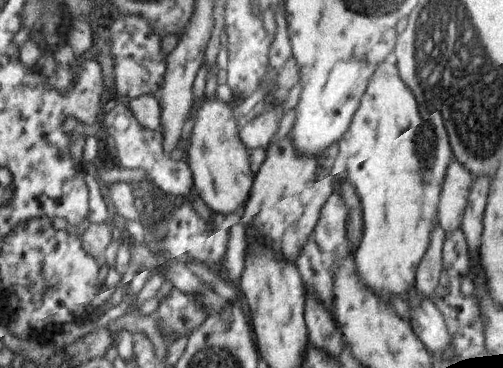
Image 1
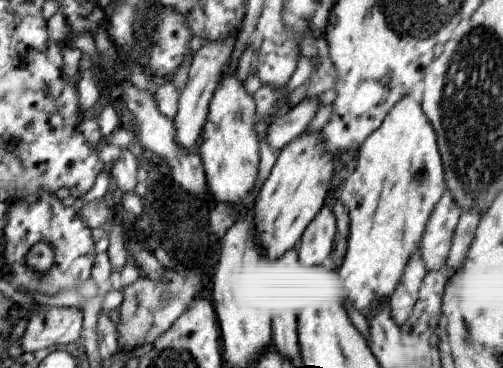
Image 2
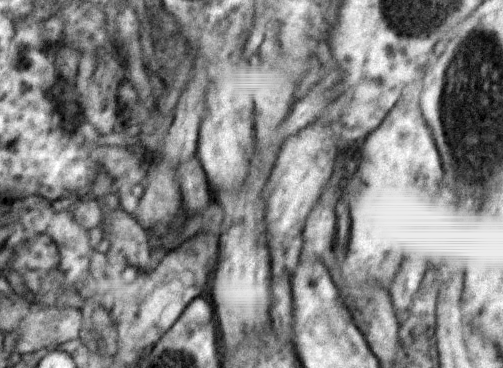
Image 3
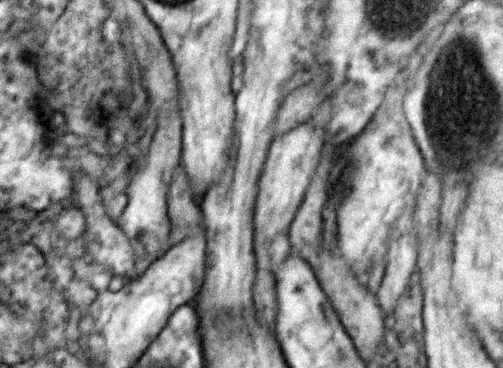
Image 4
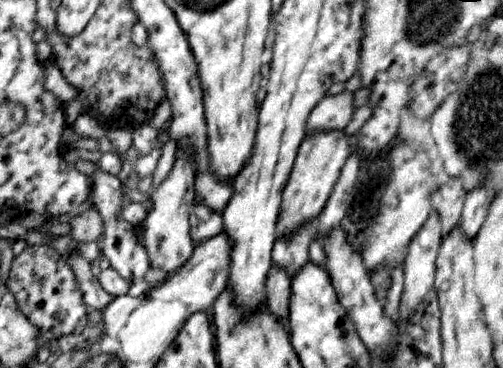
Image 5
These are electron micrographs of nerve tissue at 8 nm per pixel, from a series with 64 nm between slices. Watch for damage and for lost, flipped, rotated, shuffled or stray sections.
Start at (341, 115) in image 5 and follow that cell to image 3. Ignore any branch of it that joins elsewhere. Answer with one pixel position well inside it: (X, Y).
(305, 111)

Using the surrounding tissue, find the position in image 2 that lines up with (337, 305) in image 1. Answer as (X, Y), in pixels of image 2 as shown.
(308, 327)

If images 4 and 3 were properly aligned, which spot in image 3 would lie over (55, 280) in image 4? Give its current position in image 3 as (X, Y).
(69, 270)

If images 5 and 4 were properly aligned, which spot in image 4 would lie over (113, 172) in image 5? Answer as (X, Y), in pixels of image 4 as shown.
(89, 167)

